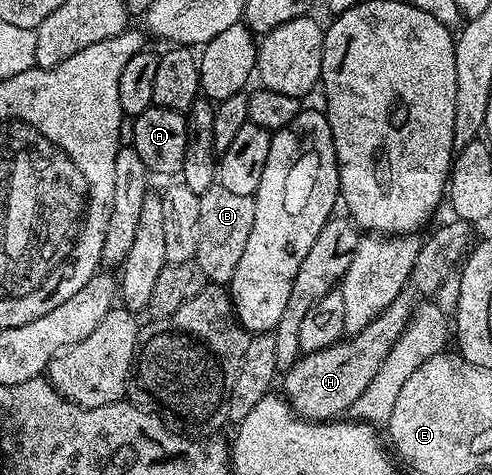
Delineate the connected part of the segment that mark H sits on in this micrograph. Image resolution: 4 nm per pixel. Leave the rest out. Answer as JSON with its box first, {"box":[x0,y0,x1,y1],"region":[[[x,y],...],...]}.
{"box":[280,218,471,422],"region":[[[457,218],[451,221],[451,224],[440,225],[430,237],[425,237],[420,254],[416,258],[416,266],[412,266],[412,274],[408,278],[406,288],[398,295],[396,302],[392,302],[377,318],[368,322],[364,330],[355,332],[349,338],[343,338],[324,350],[299,355],[297,362],[285,369],[280,388],[282,384],[281,391],[286,401],[298,415],[315,422],[333,420],[341,417],[345,408],[346,411],[353,409],[356,398],[360,398],[360,394],[368,390],[368,382],[376,378],[376,370],[380,370],[388,350],[392,350],[398,335],[406,327],[406,321],[416,301],[419,298],[434,297],[443,282],[455,271],[456,266],[463,263],[471,247],[471,225]]]}

